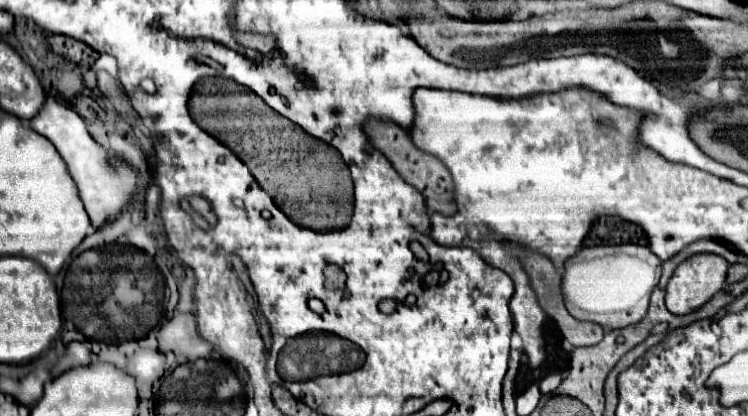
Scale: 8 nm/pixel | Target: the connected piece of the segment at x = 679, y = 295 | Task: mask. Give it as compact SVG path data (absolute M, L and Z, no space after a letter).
M698 253L688 257L686 261L682 261L674 275L670 277L668 285L666 285L666 307L676 313L676 315L686 315L694 309L698 309L700 305L704 305L714 293L718 293L724 283L726 283L726 271L728 271L728 261L720 255L714 253Z

